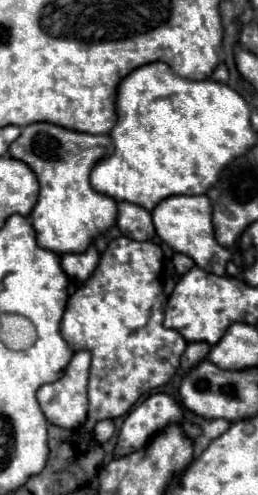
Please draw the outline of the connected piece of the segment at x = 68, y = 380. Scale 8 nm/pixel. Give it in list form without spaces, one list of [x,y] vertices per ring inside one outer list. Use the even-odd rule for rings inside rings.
[[[79,350],[73,354],[71,362],[63,370],[63,376],[57,382],[43,384],[37,390],[37,400],[51,424],[57,426],[81,426],[87,420],[87,378],[89,378],[89,364],[91,364],[91,354],[87,350]]]

